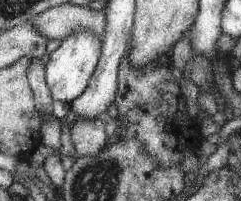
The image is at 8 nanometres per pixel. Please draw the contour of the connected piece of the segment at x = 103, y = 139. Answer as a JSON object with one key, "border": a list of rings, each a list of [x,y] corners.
{"border":[[[99,118],[92,120],[77,119],[75,123],[69,124],[69,129],[70,140],[79,157],[94,156],[111,141],[105,134],[105,127]]]}

